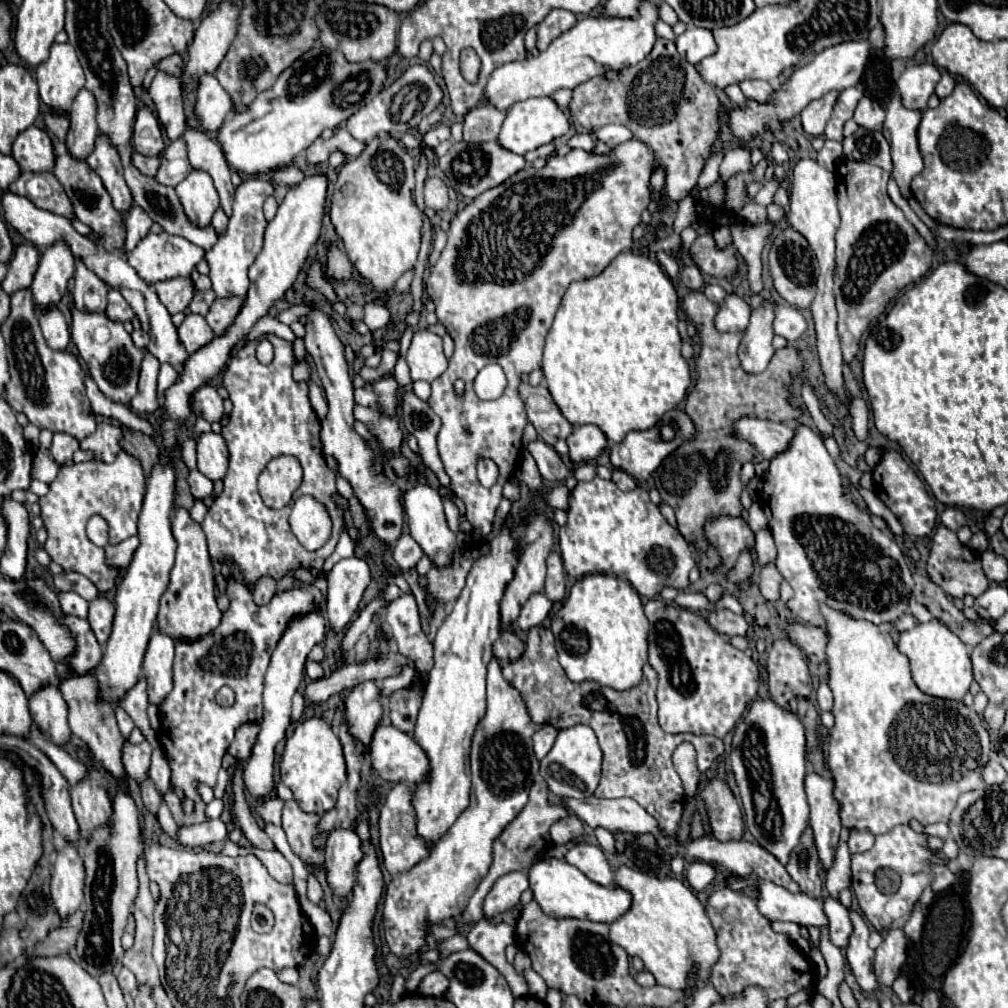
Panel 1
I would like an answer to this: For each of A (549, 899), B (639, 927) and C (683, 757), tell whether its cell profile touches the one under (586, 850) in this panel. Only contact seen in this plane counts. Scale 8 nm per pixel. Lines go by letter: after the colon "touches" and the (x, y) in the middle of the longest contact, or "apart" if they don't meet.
A: touches (586, 875)
B: touches (613, 875)
C: apart

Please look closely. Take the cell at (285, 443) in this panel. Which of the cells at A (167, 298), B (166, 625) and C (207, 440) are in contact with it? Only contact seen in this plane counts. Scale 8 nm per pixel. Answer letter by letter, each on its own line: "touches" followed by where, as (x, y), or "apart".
A: apart
B: touches (206, 543)
C: touches (228, 454)

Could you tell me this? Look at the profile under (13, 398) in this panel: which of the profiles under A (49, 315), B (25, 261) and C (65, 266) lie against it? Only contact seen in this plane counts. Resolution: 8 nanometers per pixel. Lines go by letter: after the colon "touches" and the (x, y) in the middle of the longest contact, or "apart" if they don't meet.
A: touches (44, 338)
B: touches (19, 290)
C: touches (33, 301)

